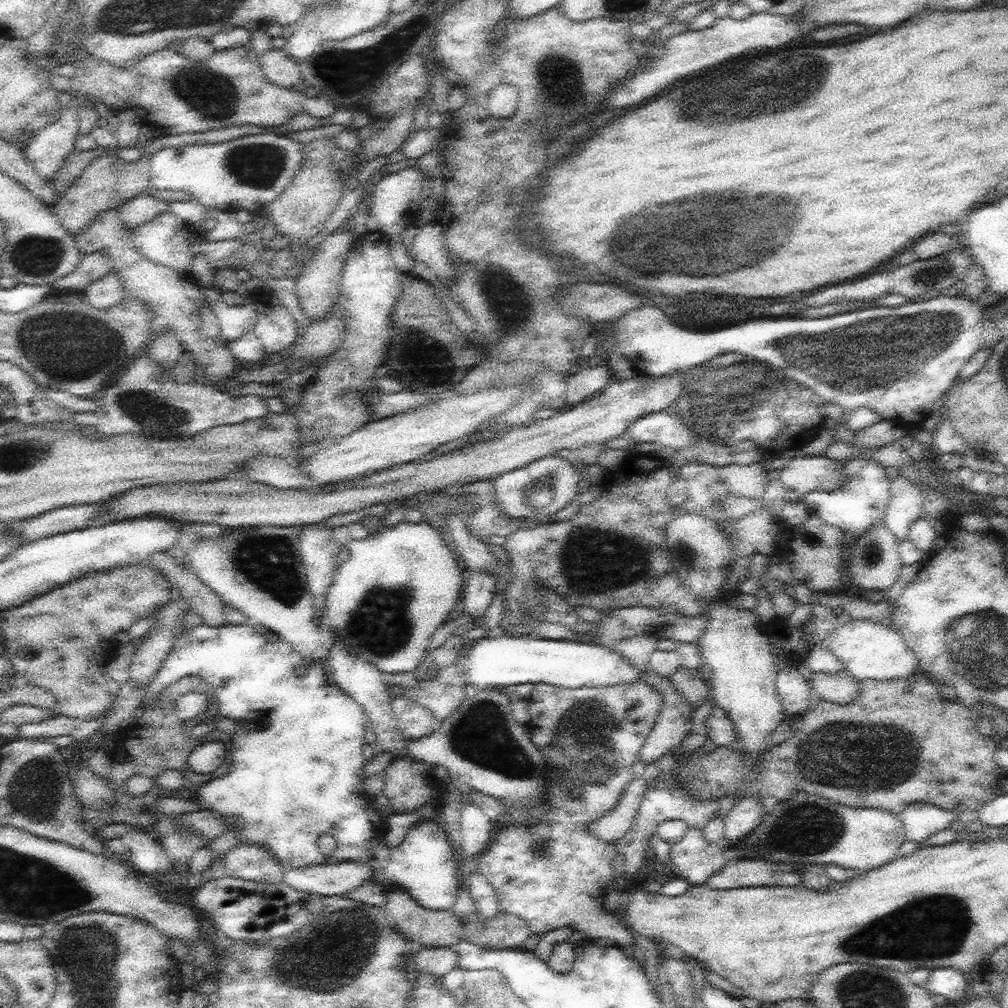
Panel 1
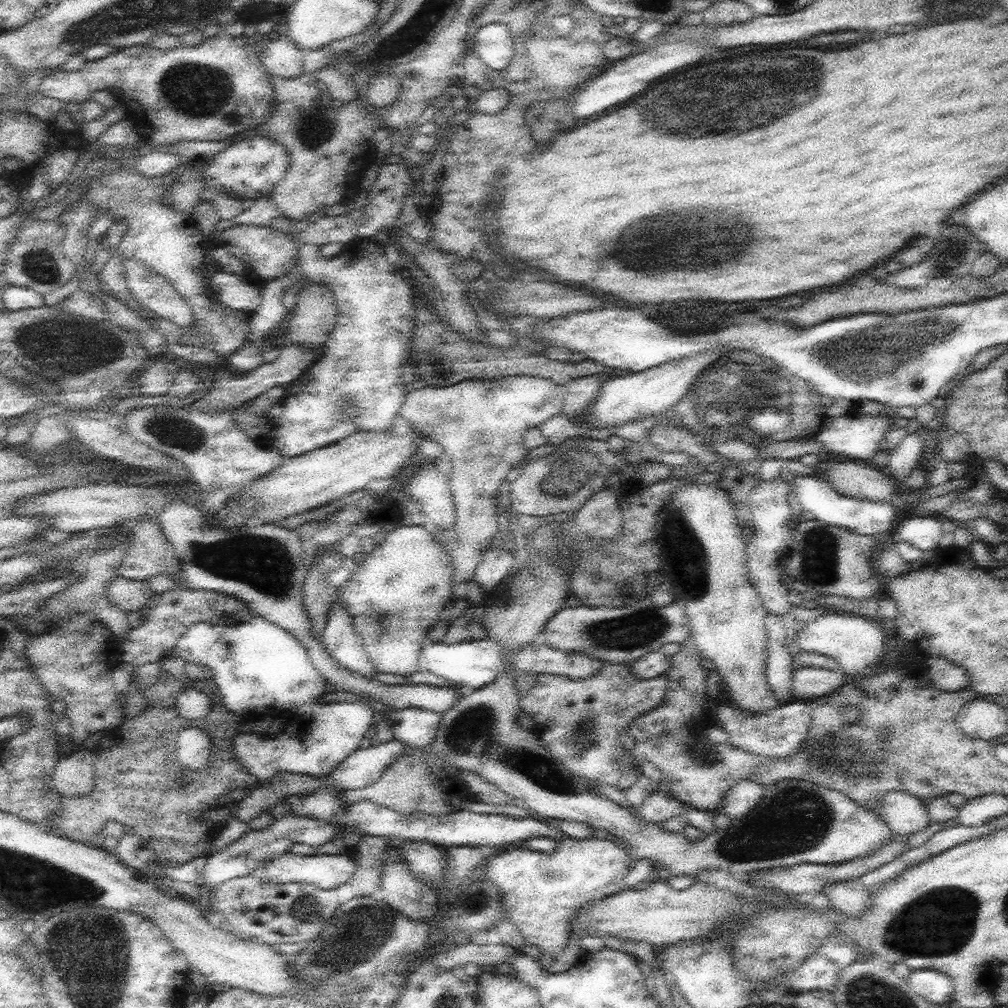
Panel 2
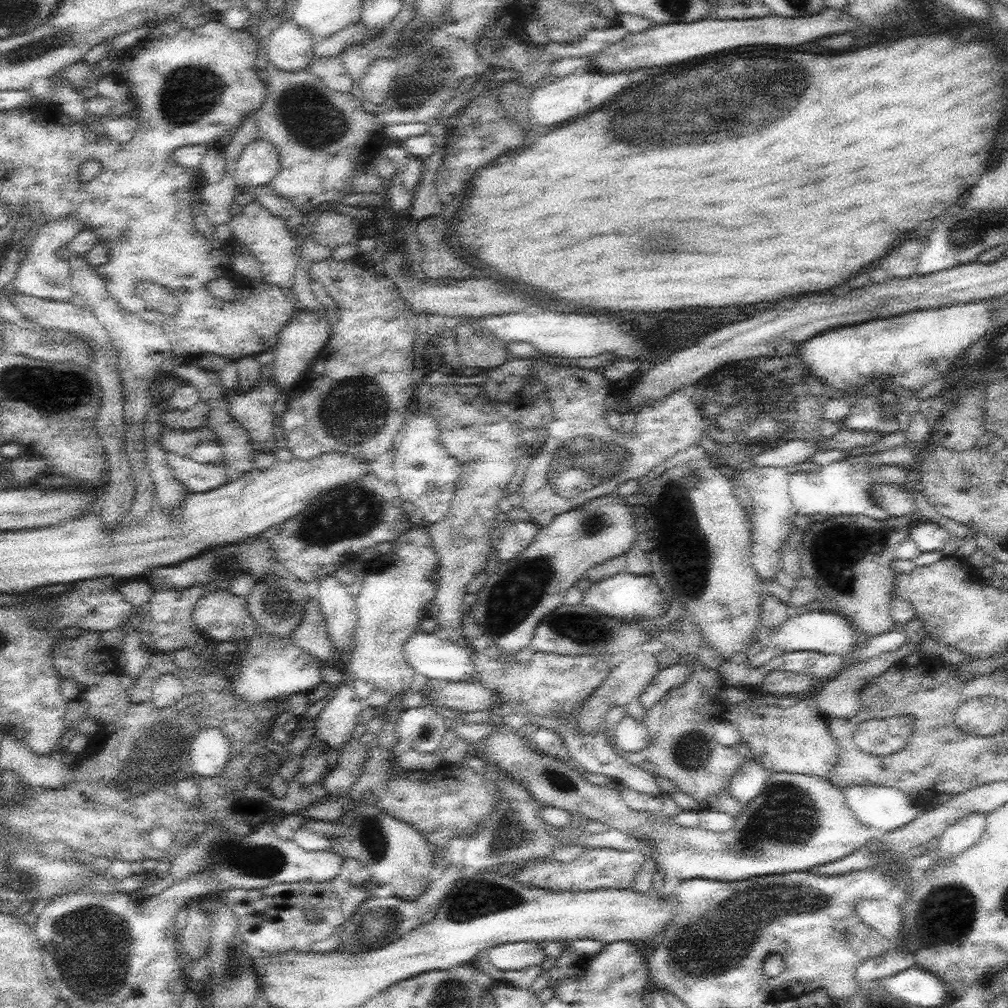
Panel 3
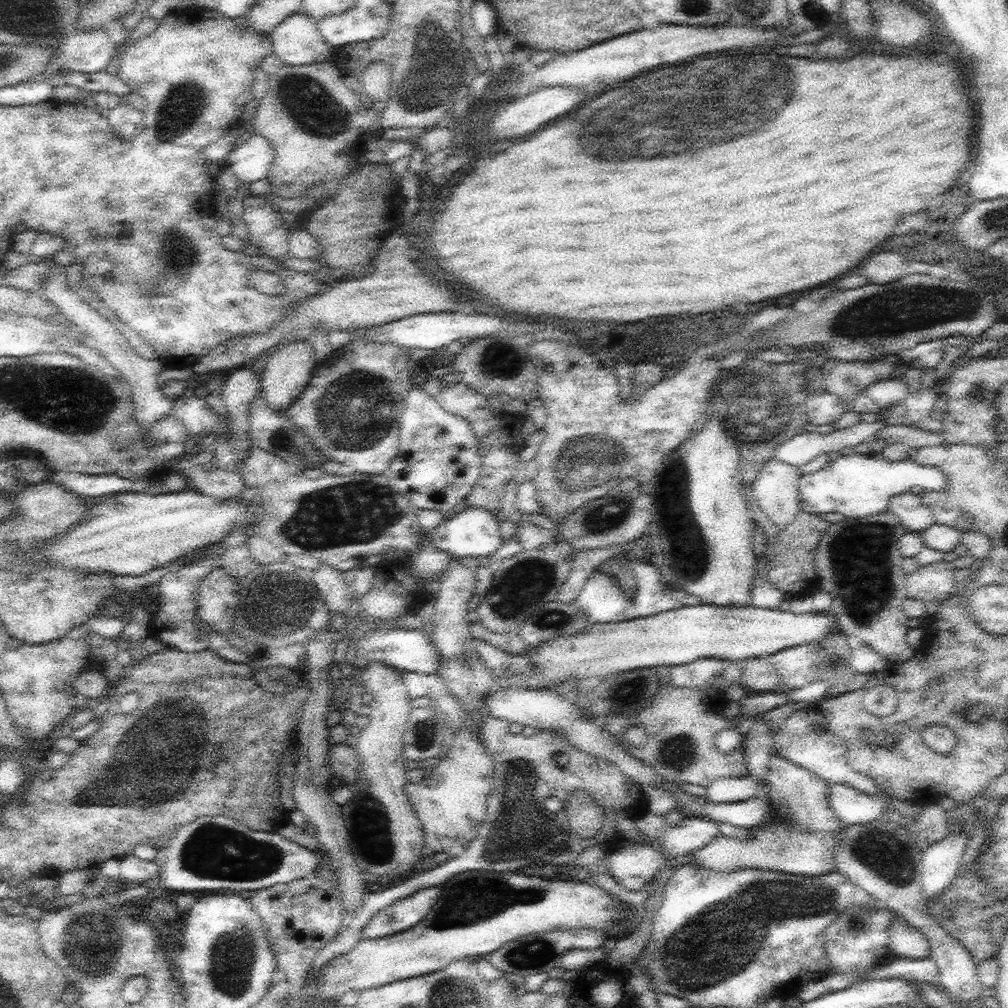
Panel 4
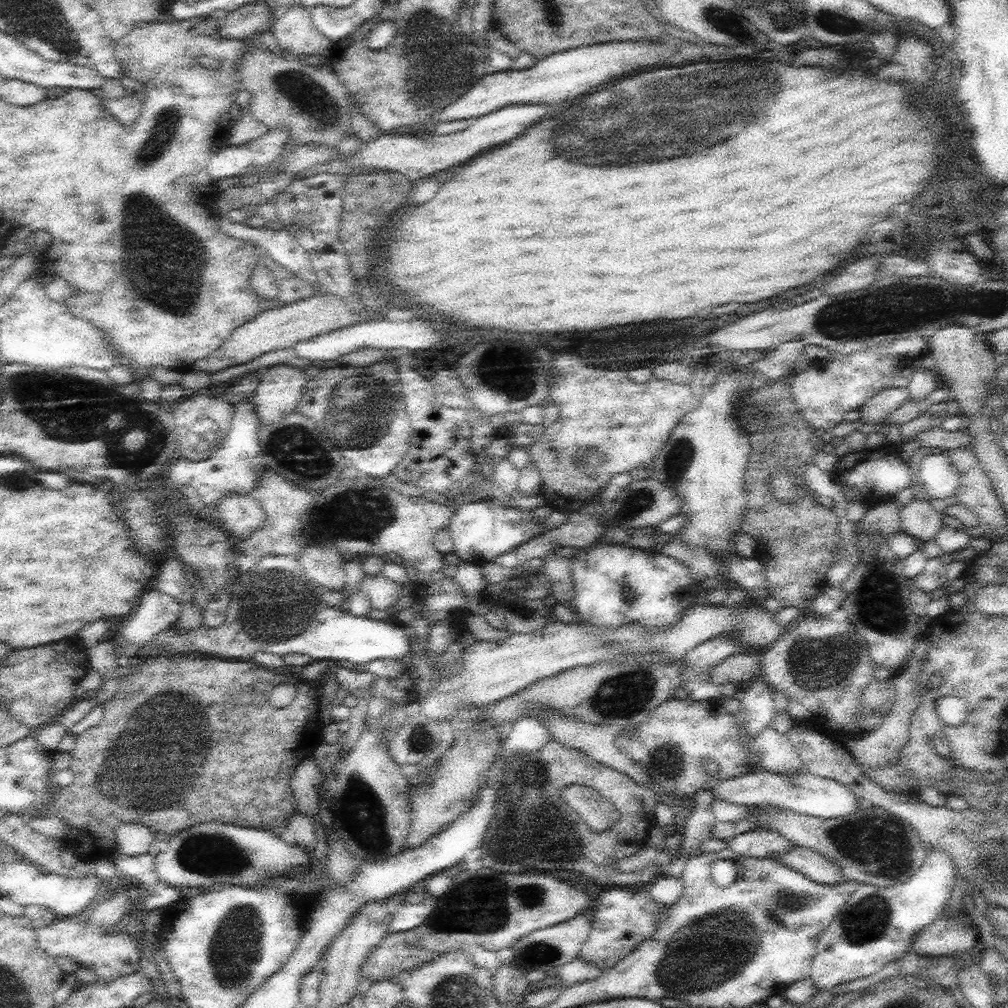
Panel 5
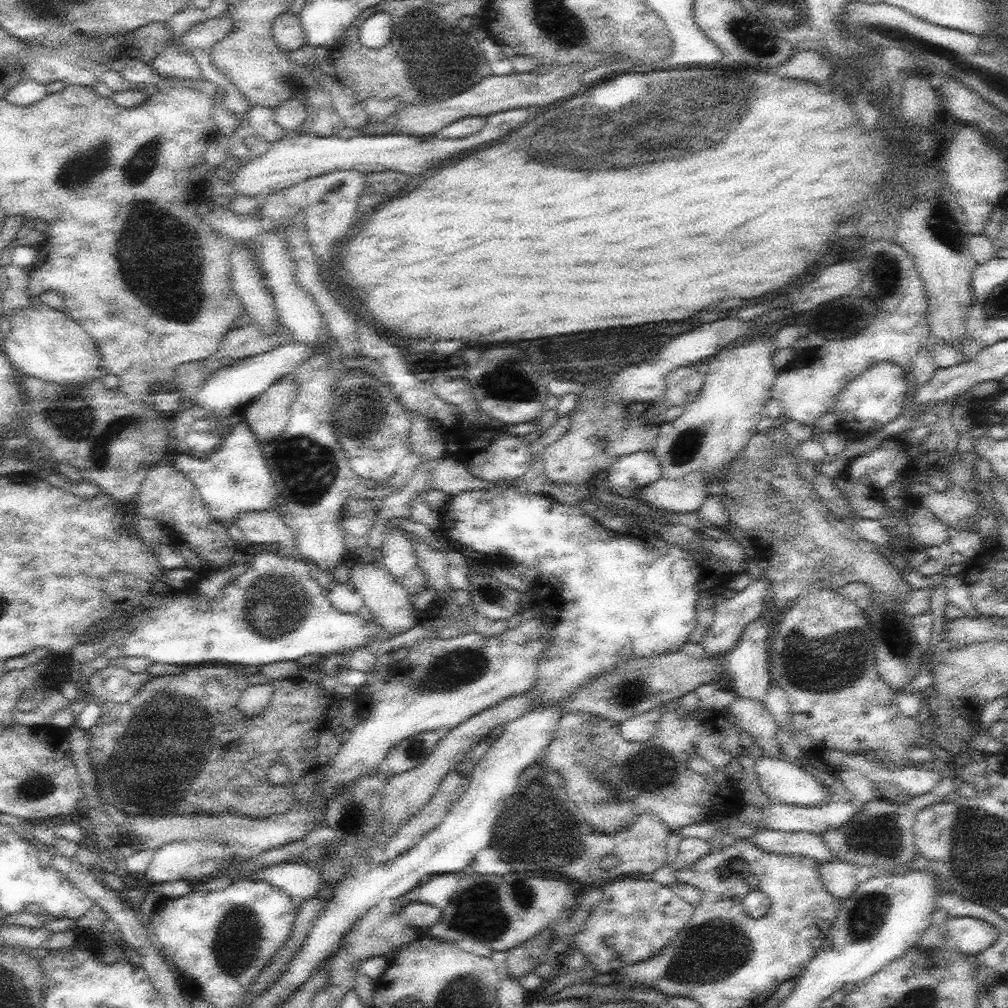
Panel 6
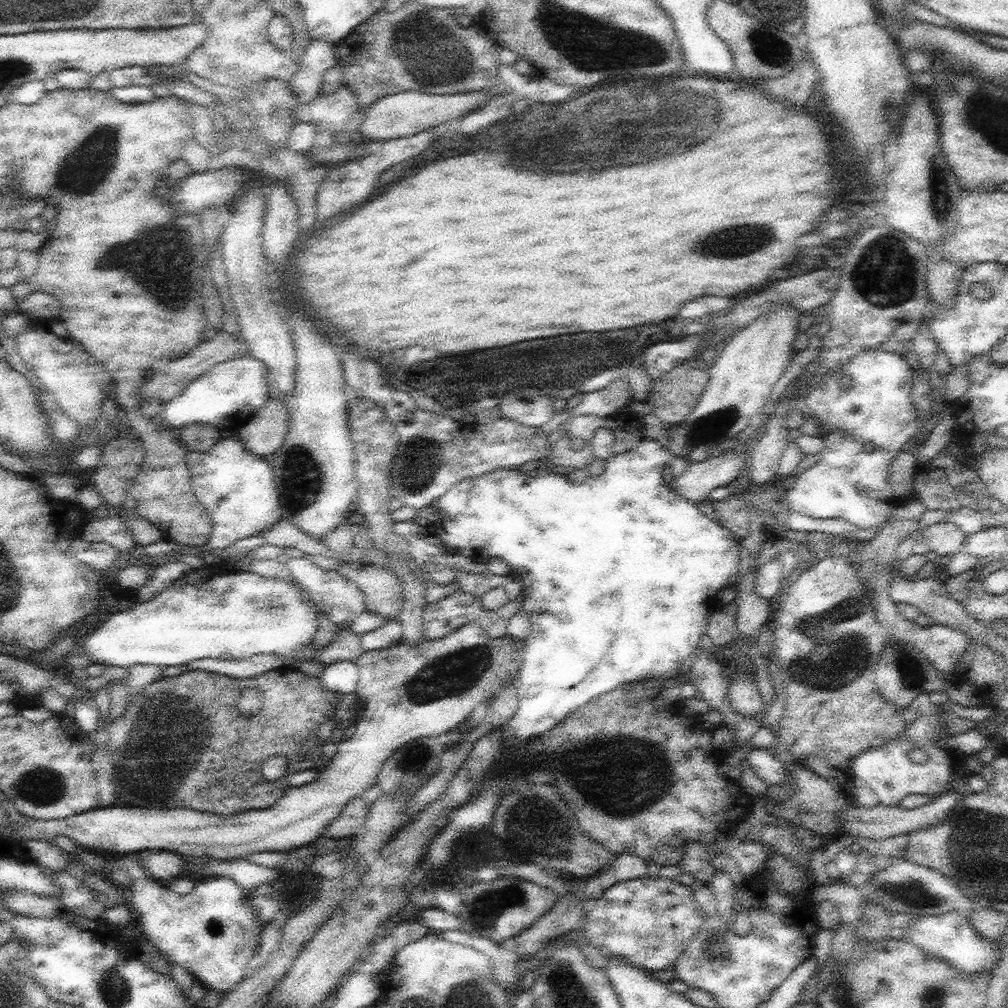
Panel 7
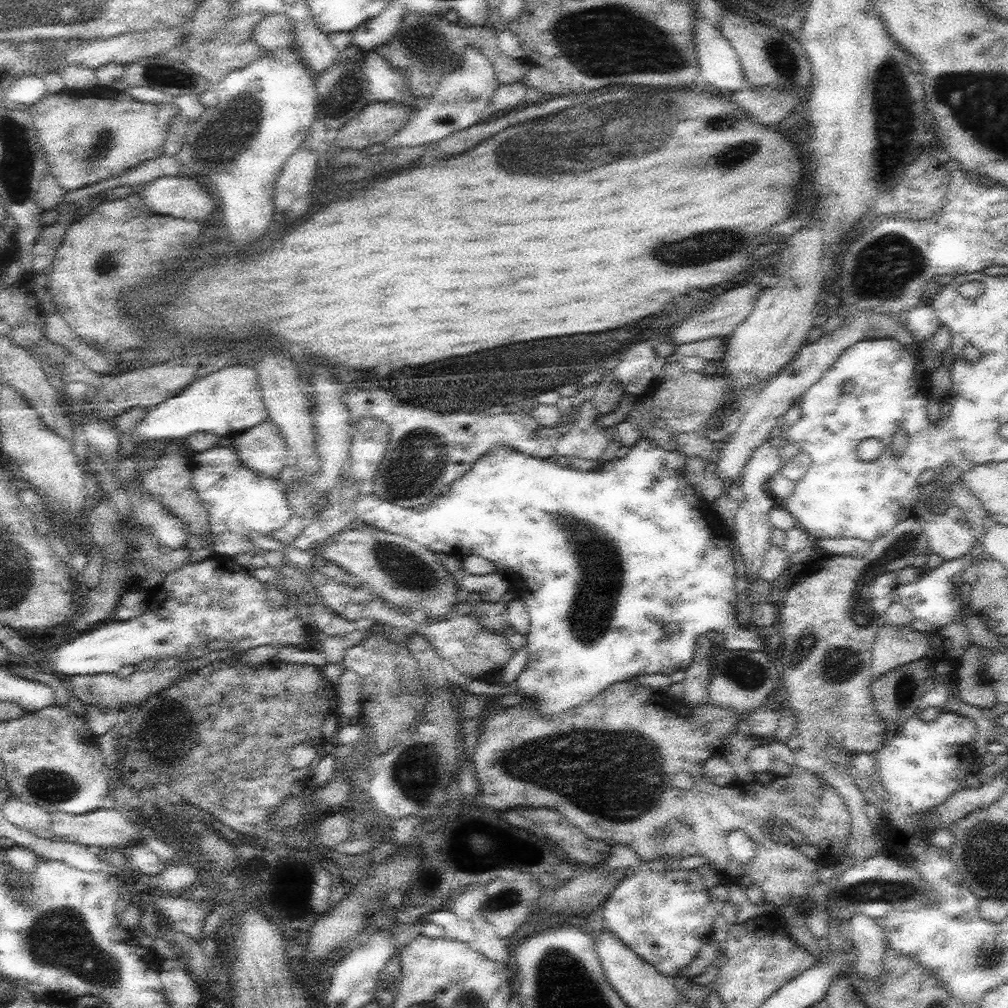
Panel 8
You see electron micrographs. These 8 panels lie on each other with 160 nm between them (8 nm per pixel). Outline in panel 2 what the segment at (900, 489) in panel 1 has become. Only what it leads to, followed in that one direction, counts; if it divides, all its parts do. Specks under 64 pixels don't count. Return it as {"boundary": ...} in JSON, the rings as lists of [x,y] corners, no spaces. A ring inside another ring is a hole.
{"boundary":[[[918,431],[906,435],[889,455],[888,464],[884,470],[898,480],[898,485],[906,488],[907,476],[920,465],[925,454],[923,450],[928,449]]]}

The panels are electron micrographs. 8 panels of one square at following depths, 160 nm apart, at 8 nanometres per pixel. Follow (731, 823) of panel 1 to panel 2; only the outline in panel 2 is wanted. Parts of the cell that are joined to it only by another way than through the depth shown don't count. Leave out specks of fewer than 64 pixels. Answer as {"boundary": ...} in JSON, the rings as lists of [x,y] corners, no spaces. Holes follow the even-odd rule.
{"boundary":[[[740,780],[731,788],[720,806],[719,812],[726,812],[732,821],[746,815],[763,799],[763,786],[754,780]]]}

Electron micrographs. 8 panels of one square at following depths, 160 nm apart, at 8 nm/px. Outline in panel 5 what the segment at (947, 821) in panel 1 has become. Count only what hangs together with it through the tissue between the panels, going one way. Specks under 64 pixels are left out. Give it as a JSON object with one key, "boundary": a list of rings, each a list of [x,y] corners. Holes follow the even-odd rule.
{"boundary":[[[757,766],[756,771],[721,780],[713,789],[715,798],[744,806],[781,806],[789,808],[796,814],[818,816],[824,820],[840,818],[856,812],[860,805],[859,797],[841,782],[810,774],[803,770],[797,776],[772,774]]]}

